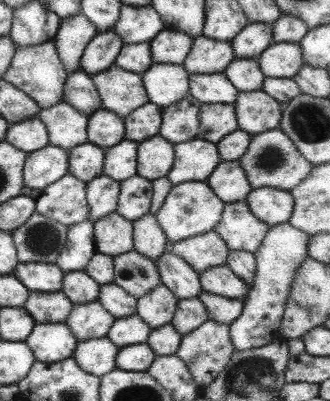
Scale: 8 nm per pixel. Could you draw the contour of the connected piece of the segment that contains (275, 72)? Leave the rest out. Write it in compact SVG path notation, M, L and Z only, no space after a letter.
M271 43L255 58L260 72L267 78L293 78L304 66L298 43Z

